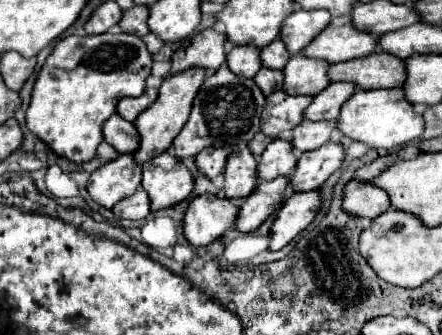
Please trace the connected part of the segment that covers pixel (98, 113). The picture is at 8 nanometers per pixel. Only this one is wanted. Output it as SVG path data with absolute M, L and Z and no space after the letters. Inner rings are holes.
M105 32L99 36L67 36L59 40L53 52L47 56L45 64L41 66L33 92L31 102L25 112L25 124L31 134L45 144L61 158L71 162L87 162L95 158L95 148L101 144L101 126L113 112L117 102L123 96L141 96L145 90L145 78L151 74L153 58L145 48L145 42L135 34L125 32Z

